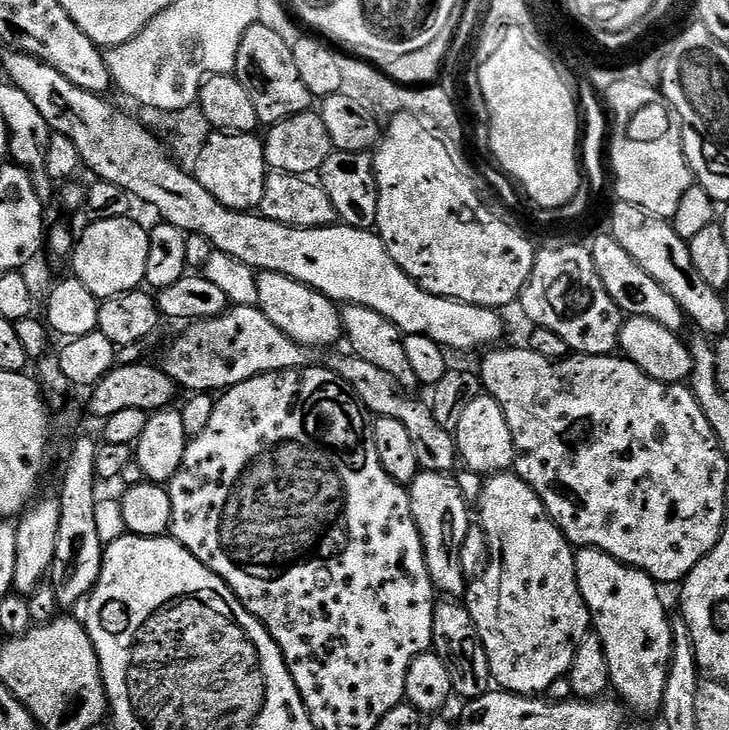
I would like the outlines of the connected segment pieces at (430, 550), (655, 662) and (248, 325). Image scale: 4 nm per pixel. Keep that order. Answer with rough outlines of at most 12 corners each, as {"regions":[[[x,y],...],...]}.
{"regions":[[[447,472],[408,488],[432,586],[466,592],[468,504]],[[597,548],[576,581],[615,695],[659,713],[673,643],[657,581]],[[259,307],[198,320],[165,350],[177,389],[219,394],[305,367]]]}

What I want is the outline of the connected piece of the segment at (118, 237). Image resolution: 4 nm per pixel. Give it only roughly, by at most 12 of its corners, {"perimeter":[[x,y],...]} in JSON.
{"perimeter":[[88,224],[71,275],[101,302],[145,283],[149,229]]}

